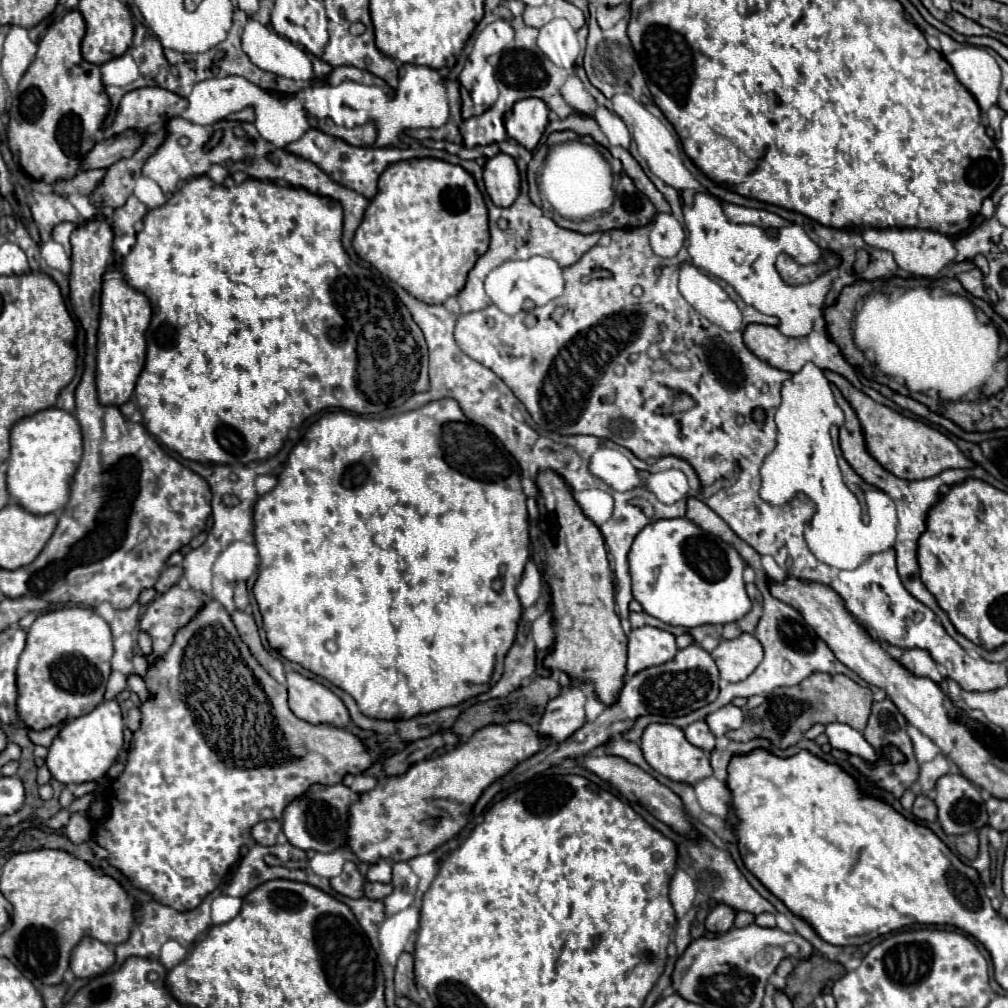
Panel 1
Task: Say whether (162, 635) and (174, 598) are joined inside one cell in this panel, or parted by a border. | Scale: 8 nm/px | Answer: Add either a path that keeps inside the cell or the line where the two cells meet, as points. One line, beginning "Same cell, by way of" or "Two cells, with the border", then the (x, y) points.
Same cell, by way of (162, 614)

